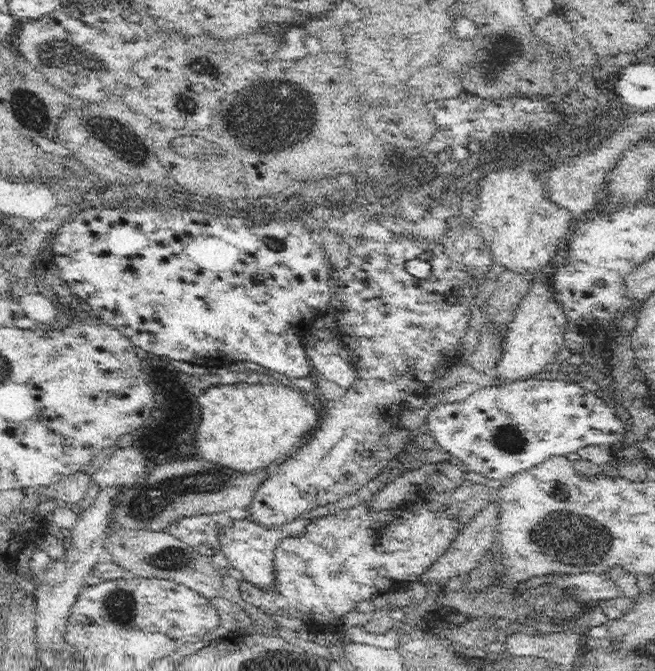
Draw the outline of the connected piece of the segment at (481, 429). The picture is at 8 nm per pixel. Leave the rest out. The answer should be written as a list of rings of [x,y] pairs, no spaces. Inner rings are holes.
[[[534,377],[504,387],[480,387],[463,401],[428,407],[425,423],[435,442],[464,462],[469,471],[481,474],[488,481],[500,482],[507,482],[519,472],[542,464],[551,456],[564,456],[592,444],[615,443],[620,440],[621,434],[619,418],[596,392],[587,391],[578,383]]]

